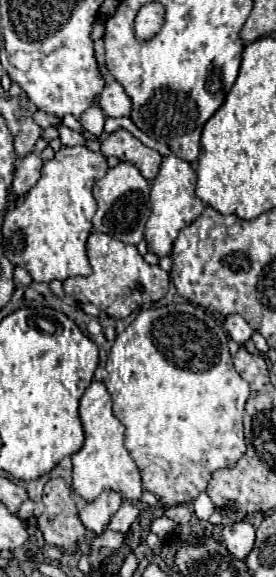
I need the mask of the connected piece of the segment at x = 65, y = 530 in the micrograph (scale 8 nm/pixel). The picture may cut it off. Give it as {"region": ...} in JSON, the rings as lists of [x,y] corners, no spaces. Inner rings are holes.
{"region":[[[52,478],[44,486],[42,494],[44,512],[38,518],[38,528],[50,546],[58,546],[66,552],[74,552],[78,540],[86,536],[86,528],[78,518],[72,488],[62,478]]]}

